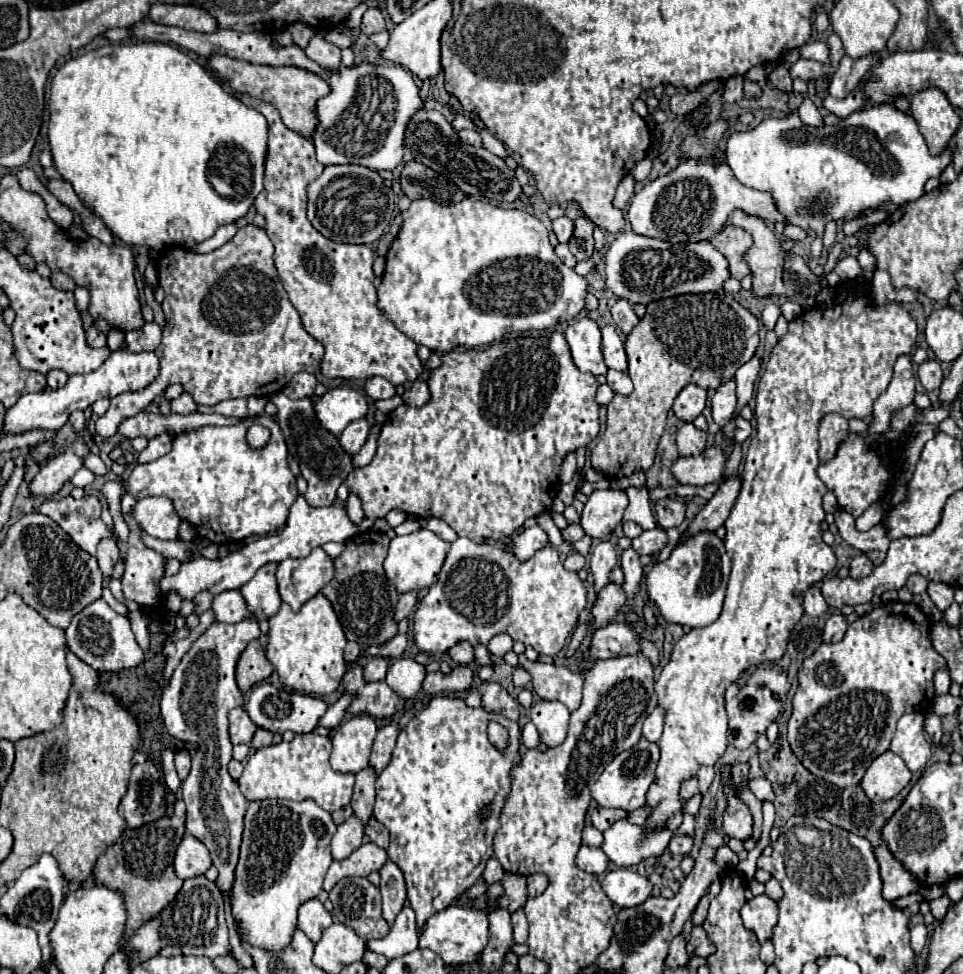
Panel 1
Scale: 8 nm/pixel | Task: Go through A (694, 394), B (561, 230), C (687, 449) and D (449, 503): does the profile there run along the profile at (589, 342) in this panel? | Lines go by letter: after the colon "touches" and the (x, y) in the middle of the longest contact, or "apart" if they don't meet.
A: apart
B: apart
C: apart
D: touches (572, 358)

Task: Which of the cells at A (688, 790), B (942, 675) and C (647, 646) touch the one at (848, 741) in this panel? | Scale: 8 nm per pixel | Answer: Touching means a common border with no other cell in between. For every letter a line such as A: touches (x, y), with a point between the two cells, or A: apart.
A: apart
B: touches (933, 679)
C: apart

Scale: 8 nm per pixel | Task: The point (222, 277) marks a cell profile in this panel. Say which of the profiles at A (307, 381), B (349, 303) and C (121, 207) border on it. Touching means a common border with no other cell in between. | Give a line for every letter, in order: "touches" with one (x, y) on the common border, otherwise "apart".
A: touches (297, 373)
B: touches (291, 301)
C: touches (176, 245)

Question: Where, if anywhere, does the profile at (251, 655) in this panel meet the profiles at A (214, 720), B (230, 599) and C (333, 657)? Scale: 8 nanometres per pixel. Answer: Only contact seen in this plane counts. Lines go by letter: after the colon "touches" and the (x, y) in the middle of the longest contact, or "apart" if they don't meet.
A: touches (236, 665)
B: apart
C: touches (268, 660)

